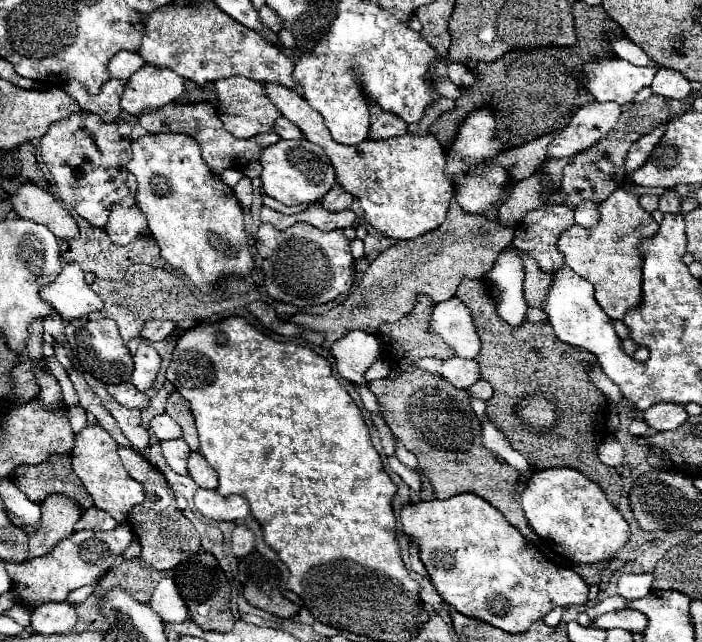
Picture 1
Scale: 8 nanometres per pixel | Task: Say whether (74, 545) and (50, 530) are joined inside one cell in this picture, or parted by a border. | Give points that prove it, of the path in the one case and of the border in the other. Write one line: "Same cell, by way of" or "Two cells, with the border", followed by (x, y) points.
Two cells, with the border (27, 558), (34, 559), (34, 557), (41, 557), (46, 555), (46, 553), (50, 553), (60, 544), (62, 539), (68, 538), (75, 531)

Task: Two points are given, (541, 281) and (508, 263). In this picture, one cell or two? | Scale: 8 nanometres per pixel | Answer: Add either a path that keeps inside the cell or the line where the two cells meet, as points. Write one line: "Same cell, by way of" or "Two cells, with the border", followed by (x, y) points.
Two cells, with the border (510, 249), (514, 250), (519, 255), (519, 258), (522, 258), (524, 266), (524, 299), (526, 300), (526, 305), (528, 305), (528, 312), (525, 317)

